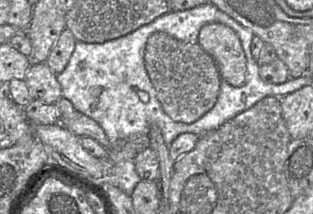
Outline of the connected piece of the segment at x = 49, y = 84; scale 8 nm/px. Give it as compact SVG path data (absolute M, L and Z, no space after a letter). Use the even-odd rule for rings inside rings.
M32 62L24 81L34 100L54 104L62 97L62 89L57 80L57 74L46 63Z

